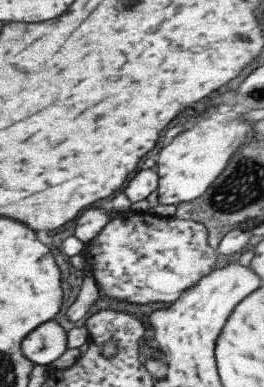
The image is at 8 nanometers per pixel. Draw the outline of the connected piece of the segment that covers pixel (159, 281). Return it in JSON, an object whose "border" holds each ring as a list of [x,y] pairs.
{"border":[[[132,214],[128,218],[114,217],[108,221],[100,230],[100,234],[93,238],[89,243],[89,249],[84,253],[86,262],[90,266],[90,276],[96,278],[96,282],[100,284],[102,294],[112,298],[112,300],[120,300],[120,302],[128,302],[128,304],[148,304],[148,302],[174,302],[186,288],[191,288],[202,278],[202,276],[208,275],[216,269],[216,253],[218,252],[215,248],[208,245],[207,230],[202,223],[186,220],[184,218],[152,218],[148,214]]]}

